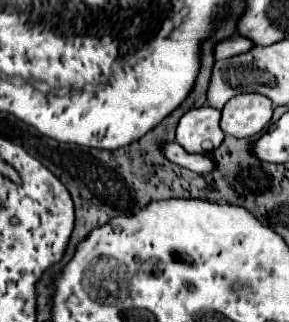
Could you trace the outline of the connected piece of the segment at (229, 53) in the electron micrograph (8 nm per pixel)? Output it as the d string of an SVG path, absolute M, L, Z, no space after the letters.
M231 35L223 41L219 41L213 49L213 57L215 59L227 59L227 57L233 57L233 55L239 55L247 49L251 49L253 43L249 39L243 39L241 35Z

